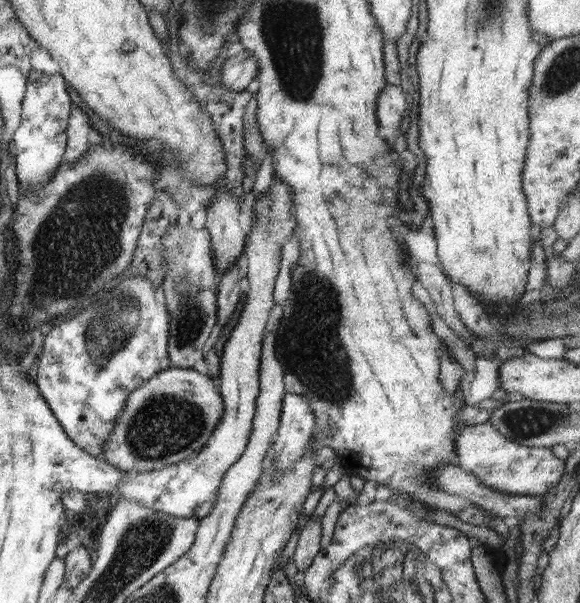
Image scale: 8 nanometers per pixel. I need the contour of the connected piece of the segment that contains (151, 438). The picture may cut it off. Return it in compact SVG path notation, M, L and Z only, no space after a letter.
M171 366L153 375L142 387L134 389L129 397L126 397L126 407L120 411L120 417L116 421L112 435L104 441L102 457L105 457L104 461L125 473L163 469L202 449L206 441L210 439L214 427L222 419L222 415L224 415L224 400L222 400L217 379L194 369Z

